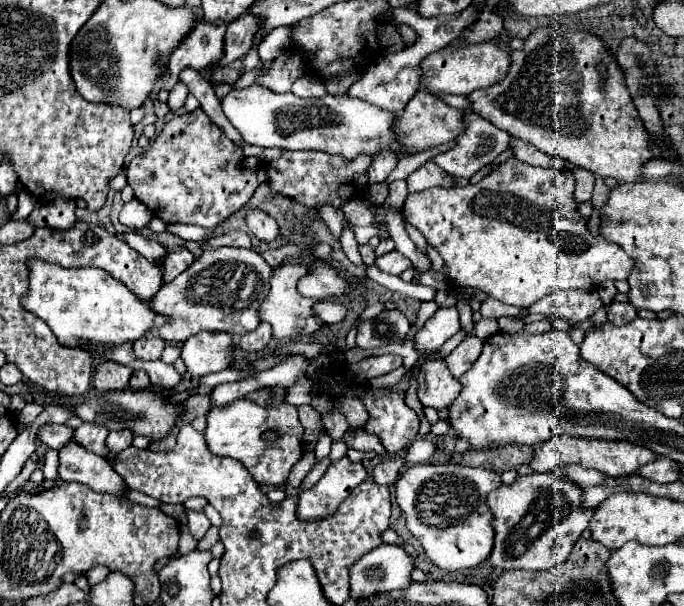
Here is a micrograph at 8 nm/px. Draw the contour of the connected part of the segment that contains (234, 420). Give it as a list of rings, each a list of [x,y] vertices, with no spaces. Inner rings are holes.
[[[240,399],[228,407],[214,407],[208,413],[204,437],[212,453],[238,459],[258,485],[284,485],[292,465],[300,459],[302,451],[302,425],[296,411],[288,403],[280,403],[276,407],[260,407],[250,399]]]

